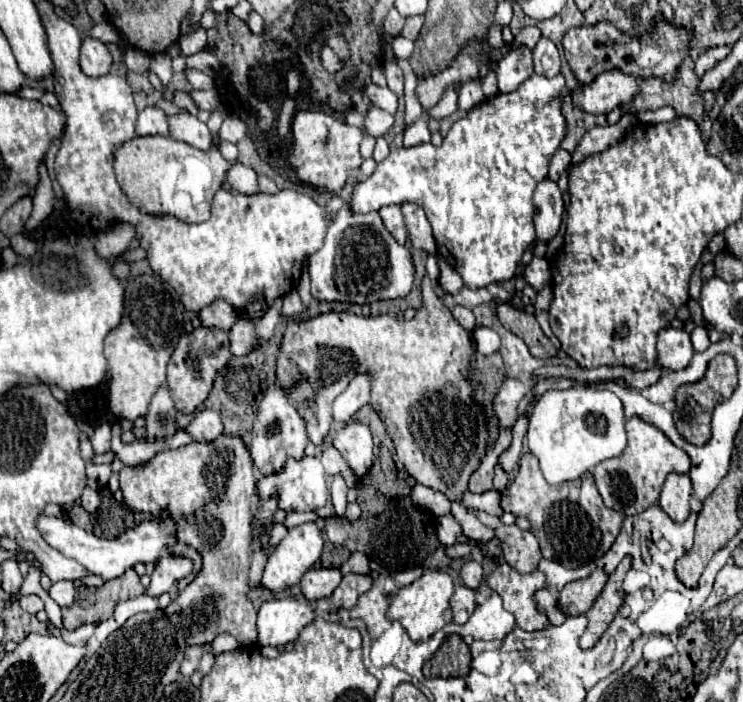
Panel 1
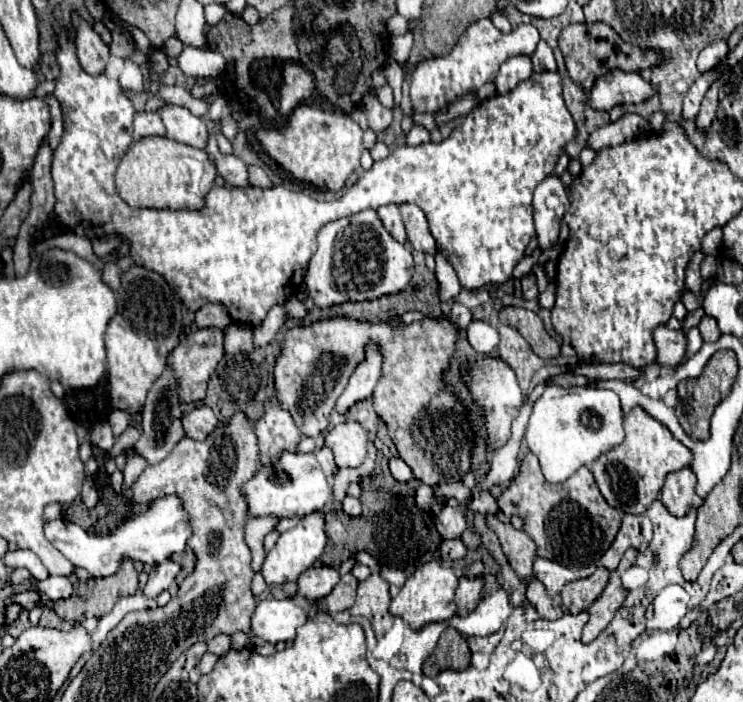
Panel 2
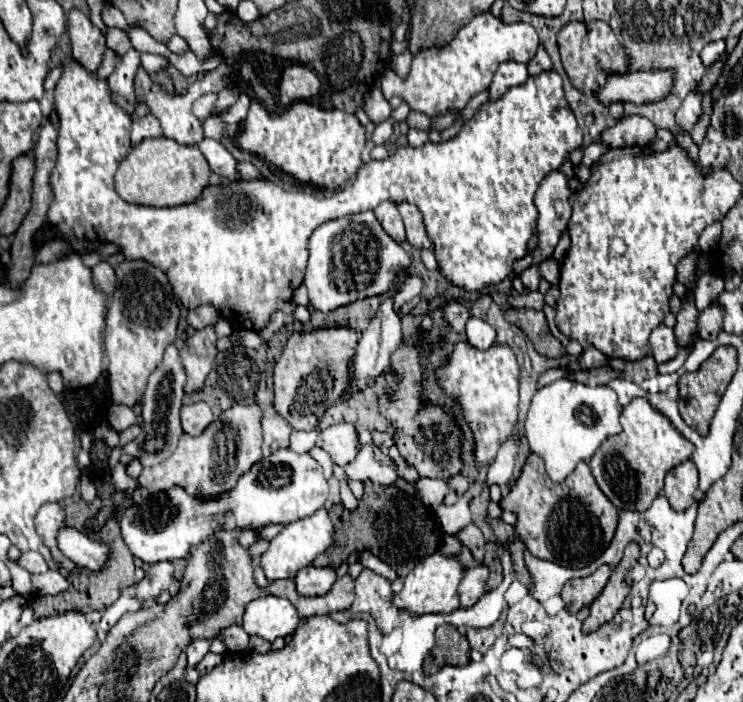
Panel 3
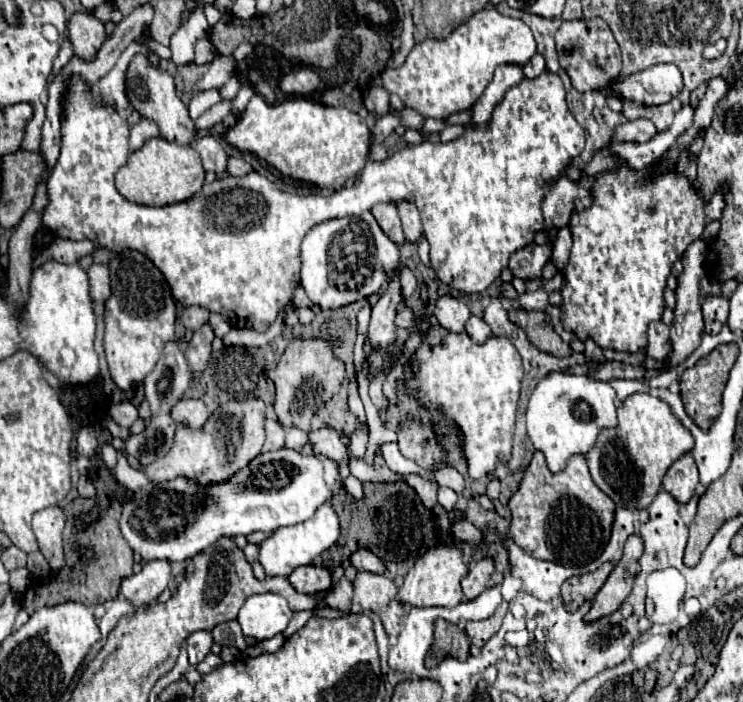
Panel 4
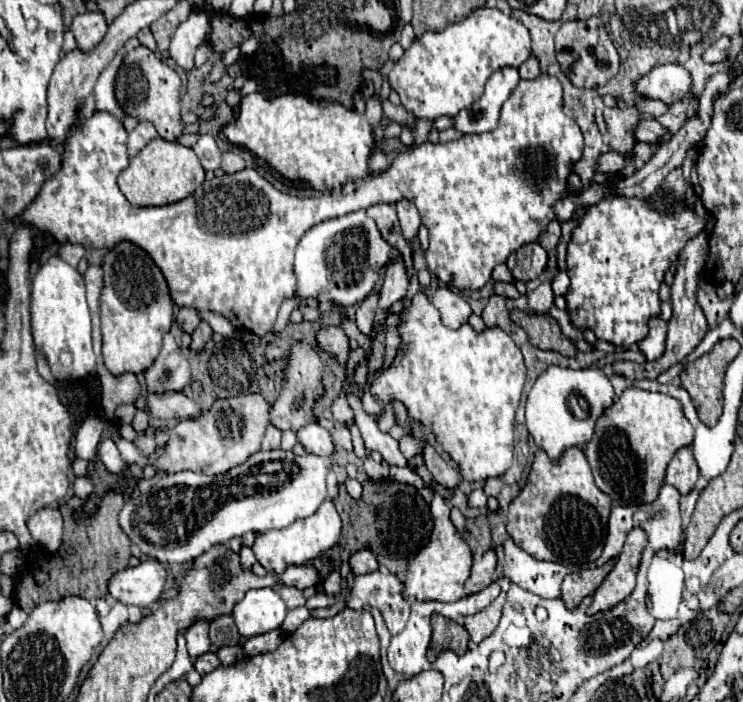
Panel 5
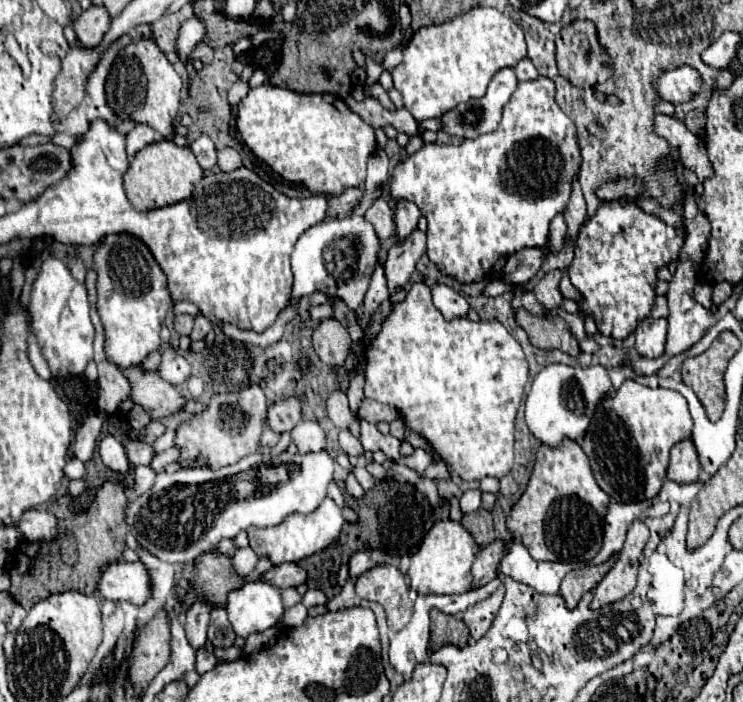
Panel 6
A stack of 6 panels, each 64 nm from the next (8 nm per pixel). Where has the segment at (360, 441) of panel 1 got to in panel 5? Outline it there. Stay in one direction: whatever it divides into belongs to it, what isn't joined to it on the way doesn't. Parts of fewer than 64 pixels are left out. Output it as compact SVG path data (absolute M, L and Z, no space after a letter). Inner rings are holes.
M310 422L310 424L302 426L300 430L296 430L296 436L298 436L298 442L304 446L304 450L310 454L330 456L334 452L332 436L318 422Z

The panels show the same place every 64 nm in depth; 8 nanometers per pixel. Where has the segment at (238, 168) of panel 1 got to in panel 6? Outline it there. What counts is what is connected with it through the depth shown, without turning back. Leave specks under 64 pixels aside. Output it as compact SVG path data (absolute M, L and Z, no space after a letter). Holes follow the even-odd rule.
M206 134L200 136L198 140L194 140L194 142L190 144L190 150L194 152L198 164L200 164L204 170L208 170L208 168L212 168L212 166L216 164L216 148L214 148L214 142L212 142Z

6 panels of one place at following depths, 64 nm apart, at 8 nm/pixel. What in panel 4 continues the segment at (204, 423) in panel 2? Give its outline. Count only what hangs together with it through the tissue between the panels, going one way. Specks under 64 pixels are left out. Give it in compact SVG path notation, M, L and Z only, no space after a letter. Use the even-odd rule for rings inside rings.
M178 400L172 408L172 418L190 428L200 428L208 416L210 412L202 400Z

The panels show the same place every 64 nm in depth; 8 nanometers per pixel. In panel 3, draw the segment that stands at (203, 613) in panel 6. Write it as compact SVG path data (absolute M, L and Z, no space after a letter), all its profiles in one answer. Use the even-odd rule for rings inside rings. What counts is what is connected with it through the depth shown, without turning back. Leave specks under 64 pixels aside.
M198 638L198 640L192 640L186 648L186 654L188 654L188 666L196 666L210 650L210 640L206 638Z

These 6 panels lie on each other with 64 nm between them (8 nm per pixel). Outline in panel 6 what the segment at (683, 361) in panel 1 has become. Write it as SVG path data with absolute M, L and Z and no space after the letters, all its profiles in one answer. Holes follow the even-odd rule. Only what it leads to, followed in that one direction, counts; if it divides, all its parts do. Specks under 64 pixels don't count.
M644 318L636 332L636 344L634 348L638 350L640 356L646 358L658 358L664 354L664 346L666 346L666 320L664 318Z

